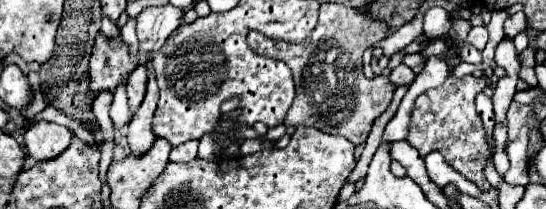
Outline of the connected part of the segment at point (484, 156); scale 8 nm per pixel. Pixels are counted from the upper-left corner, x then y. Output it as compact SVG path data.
M466 75L462 79L448 77L442 87L422 93L414 101L406 141L418 149L422 159L432 151L440 151L444 155L444 159L458 173L462 173L466 179L470 179L474 185L478 185L480 191L490 191L490 183L486 181L484 167L488 161L492 161L494 145L488 145L484 123L474 107L474 99L484 87L486 87L486 81Z

